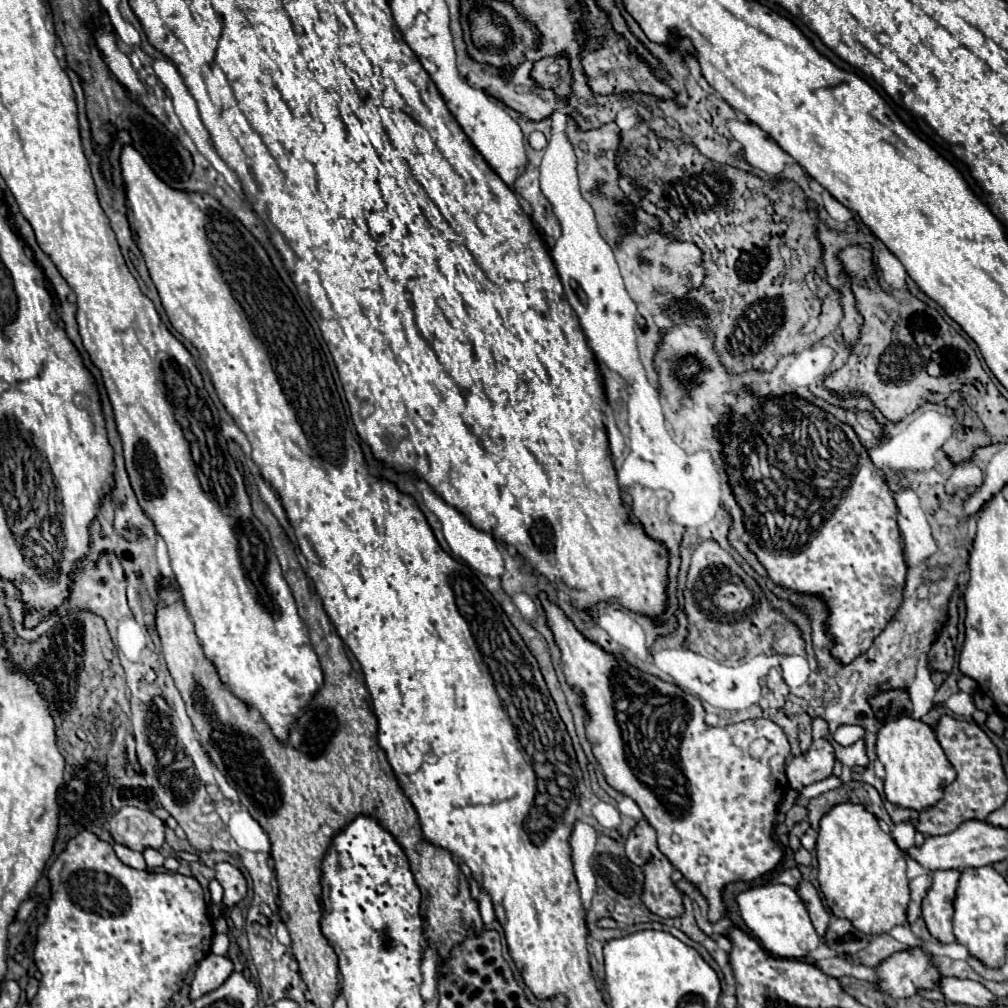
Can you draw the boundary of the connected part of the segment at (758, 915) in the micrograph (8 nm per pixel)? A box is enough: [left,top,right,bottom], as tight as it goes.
[736,884,820,958]

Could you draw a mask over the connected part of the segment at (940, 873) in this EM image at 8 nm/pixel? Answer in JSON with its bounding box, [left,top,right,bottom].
[922,870,960,944]

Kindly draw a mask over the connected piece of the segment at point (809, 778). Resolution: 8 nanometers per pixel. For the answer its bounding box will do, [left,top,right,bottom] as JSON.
[786,718,836,790]

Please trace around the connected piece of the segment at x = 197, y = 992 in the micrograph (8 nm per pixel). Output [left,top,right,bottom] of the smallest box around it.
[190,954,234,998]

